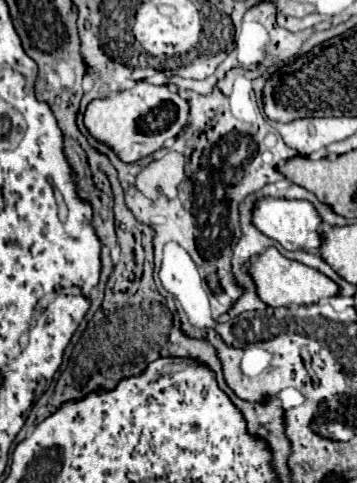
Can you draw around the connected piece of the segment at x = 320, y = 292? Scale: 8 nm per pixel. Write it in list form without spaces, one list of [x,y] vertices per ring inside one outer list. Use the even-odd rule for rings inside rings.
[[[270,246],[264,254],[258,256],[258,260],[254,260],[250,264],[250,274],[254,276],[256,288],[258,288],[258,296],[268,304],[268,306],[290,306],[290,304],[316,304],[324,298],[332,298],[338,294],[338,284],[332,282],[328,276],[324,276],[322,272],[290,260],[286,256],[282,256],[274,246]]]

